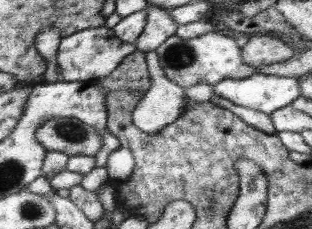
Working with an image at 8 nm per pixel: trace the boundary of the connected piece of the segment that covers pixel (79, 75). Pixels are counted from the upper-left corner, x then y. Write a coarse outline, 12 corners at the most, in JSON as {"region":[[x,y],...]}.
{"region":[[111,28],[61,37],[59,81],[109,76],[137,48]]}

